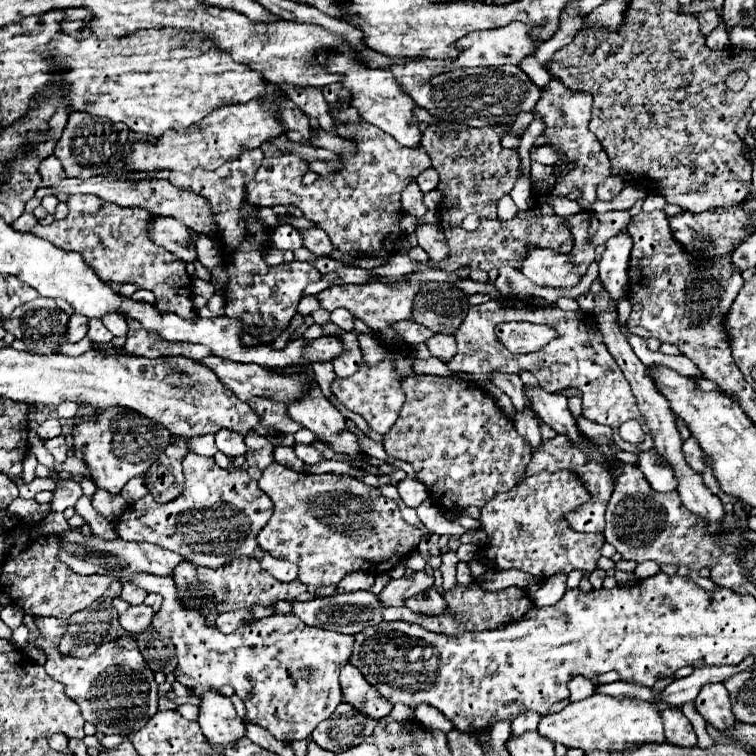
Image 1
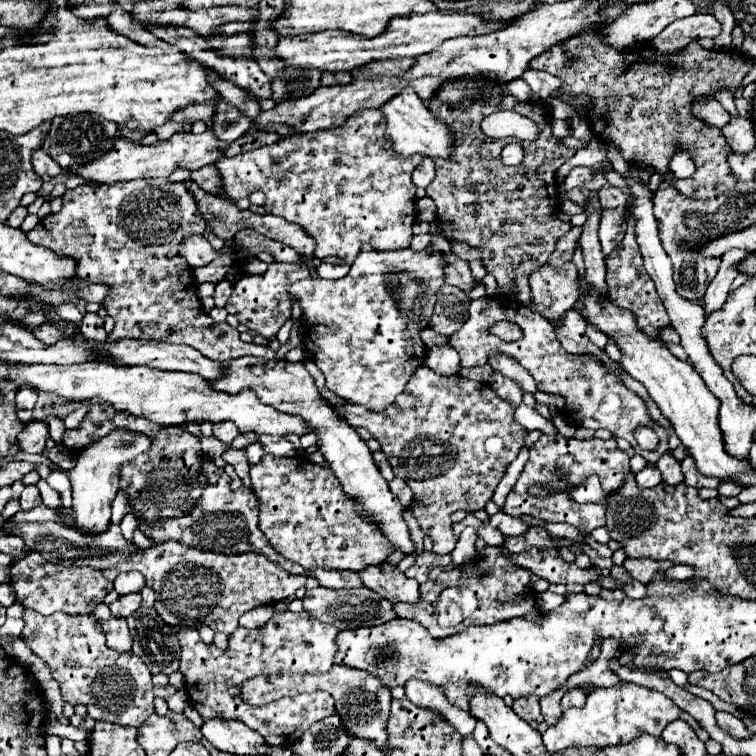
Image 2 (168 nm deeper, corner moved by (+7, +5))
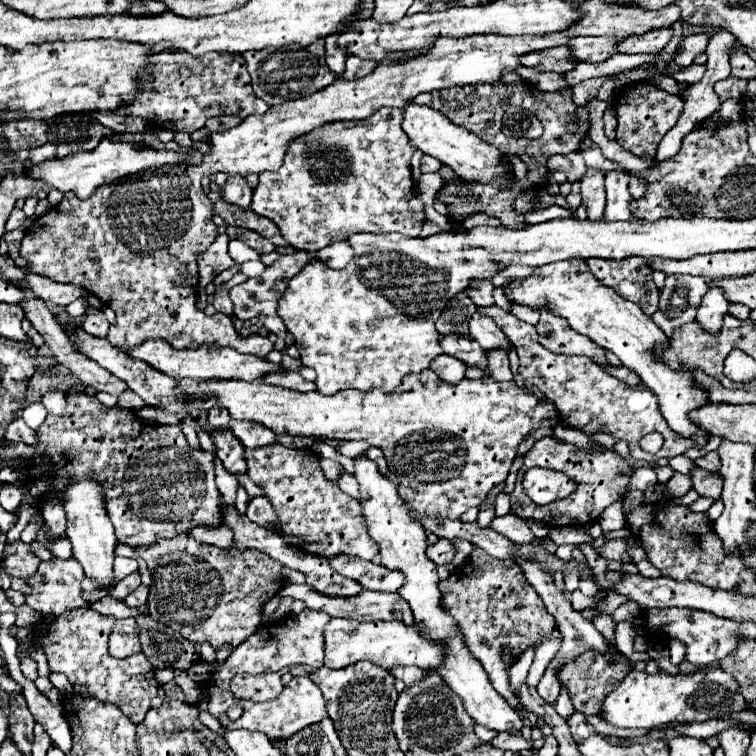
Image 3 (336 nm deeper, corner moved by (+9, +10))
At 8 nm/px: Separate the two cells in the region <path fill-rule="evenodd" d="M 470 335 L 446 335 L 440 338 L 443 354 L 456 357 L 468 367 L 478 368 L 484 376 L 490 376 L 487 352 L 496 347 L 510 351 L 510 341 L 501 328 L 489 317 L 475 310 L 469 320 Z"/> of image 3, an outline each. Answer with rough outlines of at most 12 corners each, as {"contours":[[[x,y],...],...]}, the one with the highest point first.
{"contours":[[[478,310],[469,320],[473,340],[486,352],[511,349],[501,328]],[[470,335],[440,338],[443,354],[490,376],[487,352]]]}

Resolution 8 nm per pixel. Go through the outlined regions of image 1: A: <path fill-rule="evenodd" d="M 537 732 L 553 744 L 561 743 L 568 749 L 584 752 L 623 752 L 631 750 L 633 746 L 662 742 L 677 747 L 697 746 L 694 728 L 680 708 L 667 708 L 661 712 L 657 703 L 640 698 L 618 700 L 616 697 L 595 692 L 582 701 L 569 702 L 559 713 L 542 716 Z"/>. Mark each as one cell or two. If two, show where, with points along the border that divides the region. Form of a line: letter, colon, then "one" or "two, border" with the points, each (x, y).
A: two, border (661, 712), (663, 727), (666, 741)

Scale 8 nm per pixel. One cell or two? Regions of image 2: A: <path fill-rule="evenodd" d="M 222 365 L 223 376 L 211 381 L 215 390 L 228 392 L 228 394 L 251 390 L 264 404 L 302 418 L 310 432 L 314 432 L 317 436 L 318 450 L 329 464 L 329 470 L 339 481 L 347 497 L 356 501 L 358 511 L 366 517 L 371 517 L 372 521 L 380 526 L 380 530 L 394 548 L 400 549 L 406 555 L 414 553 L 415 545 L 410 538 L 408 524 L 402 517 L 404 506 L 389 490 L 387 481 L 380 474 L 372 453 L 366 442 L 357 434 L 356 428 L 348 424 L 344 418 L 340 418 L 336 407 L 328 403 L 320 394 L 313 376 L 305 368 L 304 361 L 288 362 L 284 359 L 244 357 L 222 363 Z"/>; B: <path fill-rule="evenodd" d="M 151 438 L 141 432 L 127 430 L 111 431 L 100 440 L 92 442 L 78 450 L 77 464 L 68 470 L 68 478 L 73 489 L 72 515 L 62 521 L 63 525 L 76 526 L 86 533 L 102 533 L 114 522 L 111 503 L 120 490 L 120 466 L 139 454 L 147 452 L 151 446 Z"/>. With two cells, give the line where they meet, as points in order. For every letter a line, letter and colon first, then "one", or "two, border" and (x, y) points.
A: one
B: one

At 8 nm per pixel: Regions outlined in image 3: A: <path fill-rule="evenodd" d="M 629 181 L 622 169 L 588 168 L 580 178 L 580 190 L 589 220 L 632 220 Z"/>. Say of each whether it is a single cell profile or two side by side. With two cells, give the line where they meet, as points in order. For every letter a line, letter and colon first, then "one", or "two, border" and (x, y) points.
A: two, border (607, 171), (603, 178), (605, 189), (604, 218)

